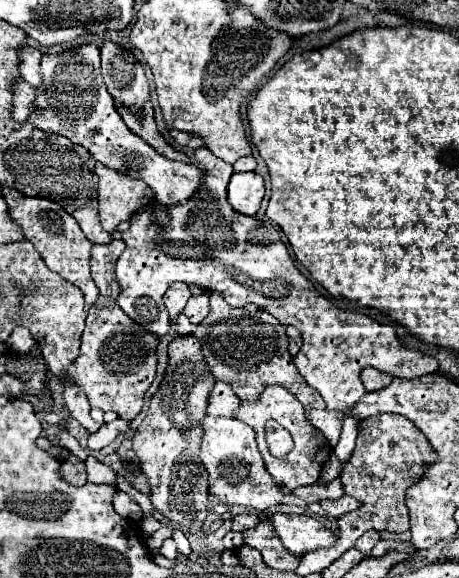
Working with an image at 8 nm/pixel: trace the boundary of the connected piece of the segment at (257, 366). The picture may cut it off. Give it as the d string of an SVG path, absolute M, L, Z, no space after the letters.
M211 292L211 312L193 332L203 344L205 362L211 364L209 372L213 378L233 386L241 400L257 400L265 384L277 384L291 390L299 402L309 408L323 408L323 398L303 382L293 358L287 350L287 334L283 324L277 322L269 312L257 310L247 312L243 308L231 308L219 292Z

